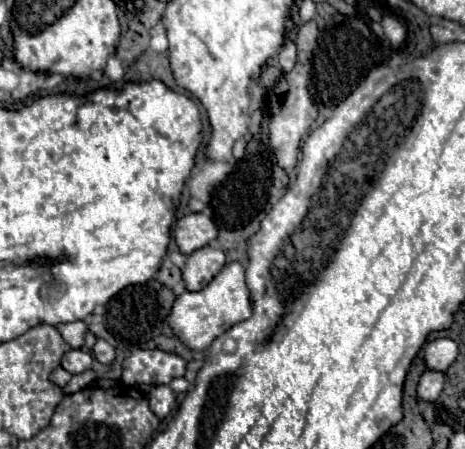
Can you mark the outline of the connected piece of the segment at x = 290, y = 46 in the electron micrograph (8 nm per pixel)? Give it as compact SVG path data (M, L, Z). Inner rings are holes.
M285 40L281 52L279 52L279 66L283 72L291 72L295 66L297 58L295 58L295 44L293 40Z

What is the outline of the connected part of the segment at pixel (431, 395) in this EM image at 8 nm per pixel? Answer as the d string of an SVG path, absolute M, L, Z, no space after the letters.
M427 370L421 380L419 380L419 386L417 386L417 396L421 400L427 400L427 402L433 402L439 398L441 390L445 386L445 372L435 372L435 370Z

